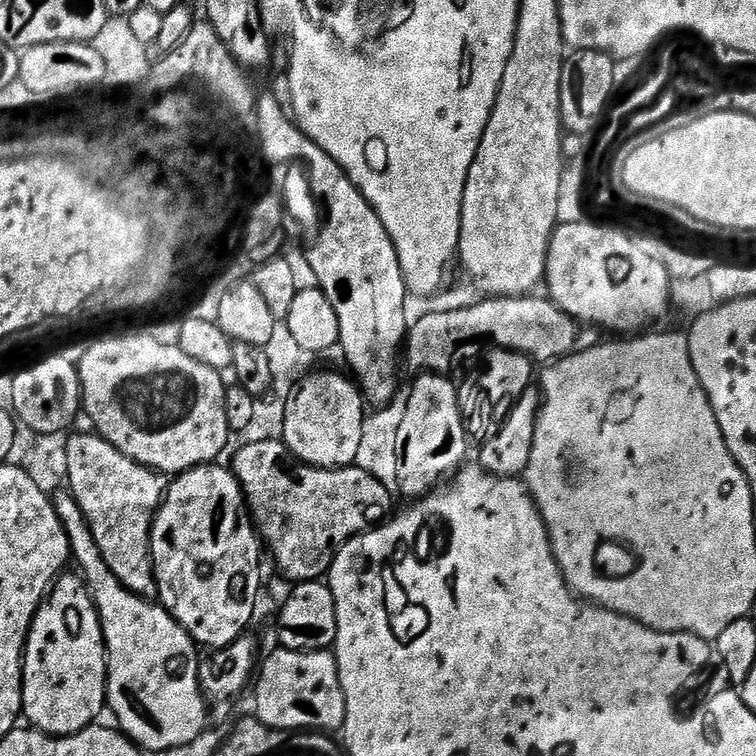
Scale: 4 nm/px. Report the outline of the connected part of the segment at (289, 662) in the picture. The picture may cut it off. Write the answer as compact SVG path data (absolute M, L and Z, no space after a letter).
M277 647L275 651L268 657L267 655L263 657L258 675L254 680L254 688L256 684L255 719L266 726L281 730L325 728L328 732L339 733L343 729L346 718L346 702L338 678L335 655L328 650L299 652Z

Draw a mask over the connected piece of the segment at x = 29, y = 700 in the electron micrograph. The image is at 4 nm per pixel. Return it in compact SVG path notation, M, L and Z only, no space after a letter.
M61 575L60 579L52 586L52 591L45 596L40 604L40 609L36 611L36 617L32 619L32 625L28 631L28 641L24 647L24 685L22 686L22 702L24 710L23 719L27 721L33 729L45 732L52 736L72 735L81 731L83 728L95 725L101 718L100 711L105 711L106 701L108 698L108 651L104 648L104 635L102 634L102 626L100 625L100 615L92 601L92 595L88 592L88 587L84 581L83 575L76 576Z

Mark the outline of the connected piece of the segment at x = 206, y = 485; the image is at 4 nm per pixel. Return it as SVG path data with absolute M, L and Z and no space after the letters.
M213 462L179 473L169 483L152 522L151 545L159 603L192 635L197 645L204 647L205 644L208 650L225 648L245 635L247 628L244 627L251 622L256 612L256 599L260 596L262 541L231 467Z

